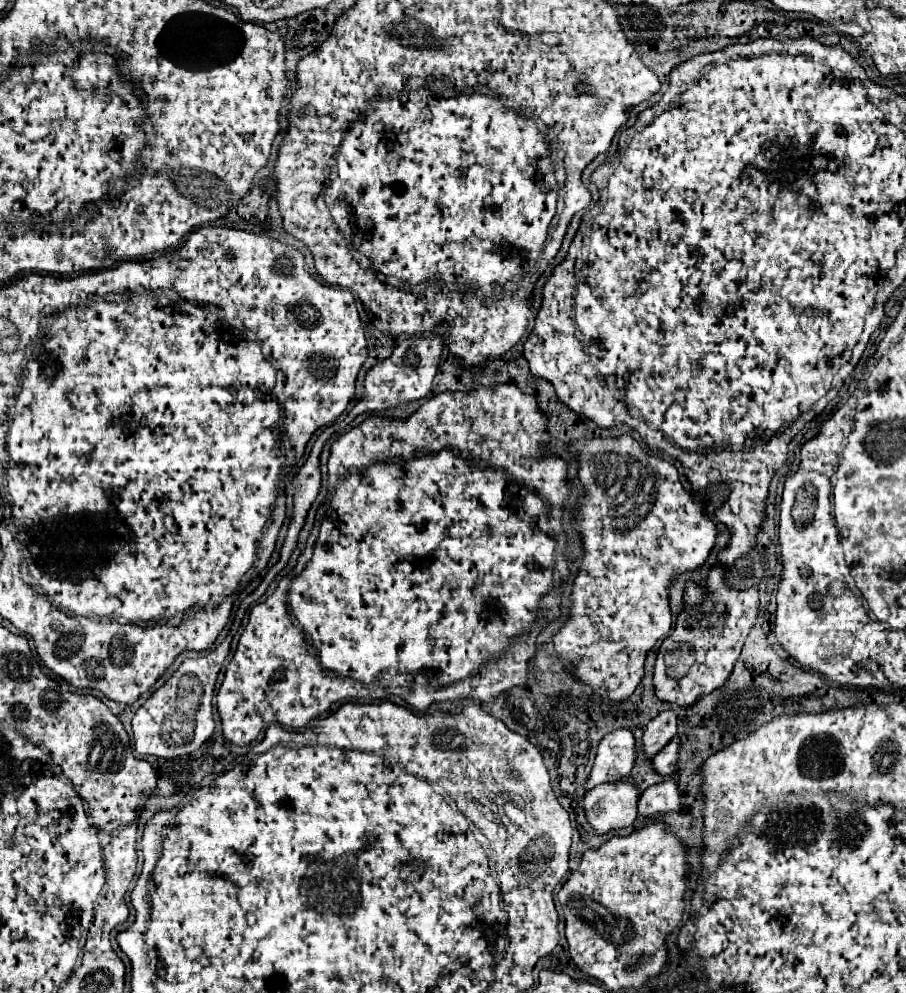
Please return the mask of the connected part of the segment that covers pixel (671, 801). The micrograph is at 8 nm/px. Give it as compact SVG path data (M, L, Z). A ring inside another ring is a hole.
M666 779L662 783L650 785L642 795L638 803L638 815L652 817L656 813L668 813L680 809L680 791L676 781Z

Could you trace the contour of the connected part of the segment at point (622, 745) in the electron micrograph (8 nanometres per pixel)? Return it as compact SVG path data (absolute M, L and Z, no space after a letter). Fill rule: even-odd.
M616 729L598 745L598 755L586 783L586 789L592 789L606 781L616 781L626 777L636 761L636 739L630 729Z

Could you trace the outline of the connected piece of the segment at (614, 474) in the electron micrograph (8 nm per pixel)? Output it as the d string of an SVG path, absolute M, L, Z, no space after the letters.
M622 435L618 439L606 439L606 437L594 437L594 439L578 439L574 443L568 445L570 451L578 451L578 457L580 457L580 481L586 489L586 495L584 495L584 501L578 503L578 511L576 511L576 517L582 519L580 521L580 533L582 533L582 541L584 541L584 561L578 569L578 575L574 579L574 589L572 589L572 605L570 605L570 621L556 633L554 637L554 649L556 649L556 655L564 661L568 661L568 665L572 665L572 673L588 683L598 695L602 697L608 697L608 699L614 699L614 701L622 701L626 697L630 697L636 689L636 685L640 683L642 675L644 675L644 657L646 653L654 647L654 643L664 637L668 631L670 631L670 623L672 623L672 615L670 615L670 609L668 609L668 585L670 581L682 573L682 571L692 571L696 569L698 565L702 565L710 553L710 549L714 547L714 537L716 537L716 525L704 515L704 509L702 509L702 503L700 501L694 501L690 497L690 493L686 493L682 489L682 483L680 483L680 477L678 477L678 471L672 463L668 461L662 461L654 455L648 455L630 435Z

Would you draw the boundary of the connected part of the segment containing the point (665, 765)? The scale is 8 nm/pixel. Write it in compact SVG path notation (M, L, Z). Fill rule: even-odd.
M678 735L676 739L672 739L672 743L668 743L668 747L664 747L660 753L654 755L654 771L658 771L660 775L670 775L676 769L678 763L678 755L680 755L680 743L682 737Z

